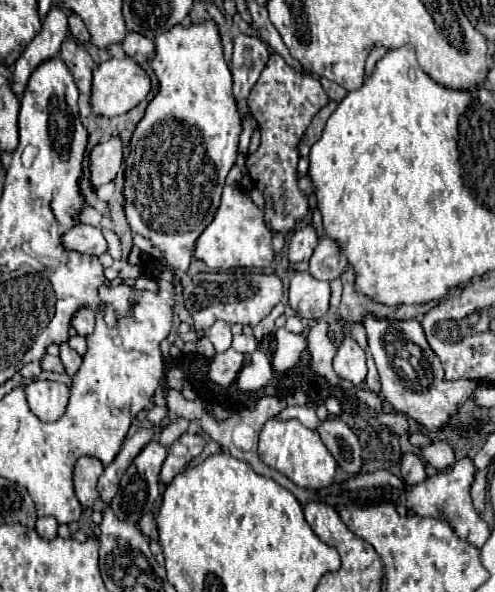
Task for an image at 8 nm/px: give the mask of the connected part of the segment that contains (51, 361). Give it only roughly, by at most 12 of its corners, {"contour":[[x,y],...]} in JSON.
{"contour":[[46,354],[40,360],[42,370],[66,374],[58,356]]}

